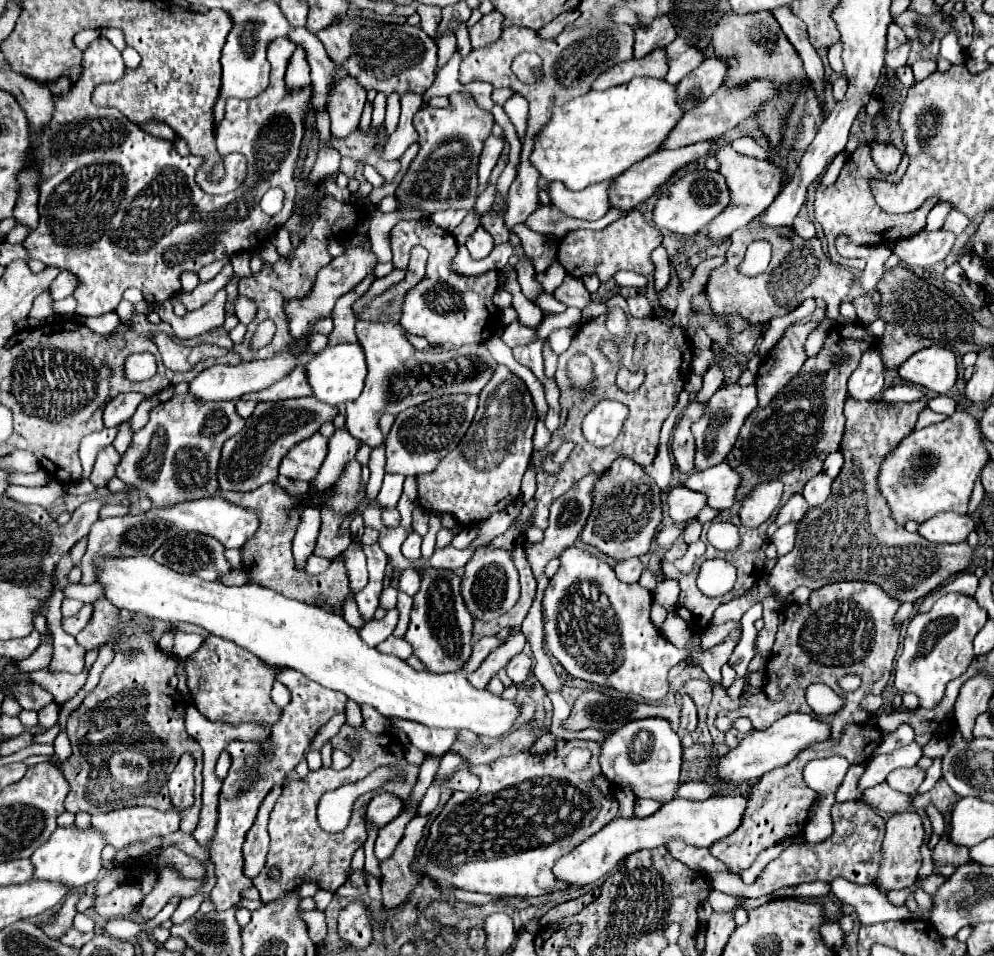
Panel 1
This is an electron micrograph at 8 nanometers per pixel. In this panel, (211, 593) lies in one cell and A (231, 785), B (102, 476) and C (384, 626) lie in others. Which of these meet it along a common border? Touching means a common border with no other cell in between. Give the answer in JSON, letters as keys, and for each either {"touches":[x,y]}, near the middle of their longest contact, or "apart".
{"A":{"touches":[313,680]},"B":"apart","C":{"touches":[365,641]}}

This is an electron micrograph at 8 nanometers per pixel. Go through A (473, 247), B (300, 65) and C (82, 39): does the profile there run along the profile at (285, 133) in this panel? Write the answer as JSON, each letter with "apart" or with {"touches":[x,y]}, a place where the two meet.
{"A":"apart","B":{"touches":[285,72]},"C":{"touches":[90,43]}}

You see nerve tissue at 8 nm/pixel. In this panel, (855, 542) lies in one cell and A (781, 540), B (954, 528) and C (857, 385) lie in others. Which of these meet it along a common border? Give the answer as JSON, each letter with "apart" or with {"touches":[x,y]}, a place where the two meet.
{"A":{"touches":[795,542]},"B":{"touches":[939,542]},"C":{"touches":[862,400]}}

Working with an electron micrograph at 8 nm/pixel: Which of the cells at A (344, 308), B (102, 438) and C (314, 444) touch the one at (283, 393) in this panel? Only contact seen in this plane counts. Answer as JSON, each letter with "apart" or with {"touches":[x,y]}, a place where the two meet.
{"A":"apart","B":"apart","C":"apart"}

